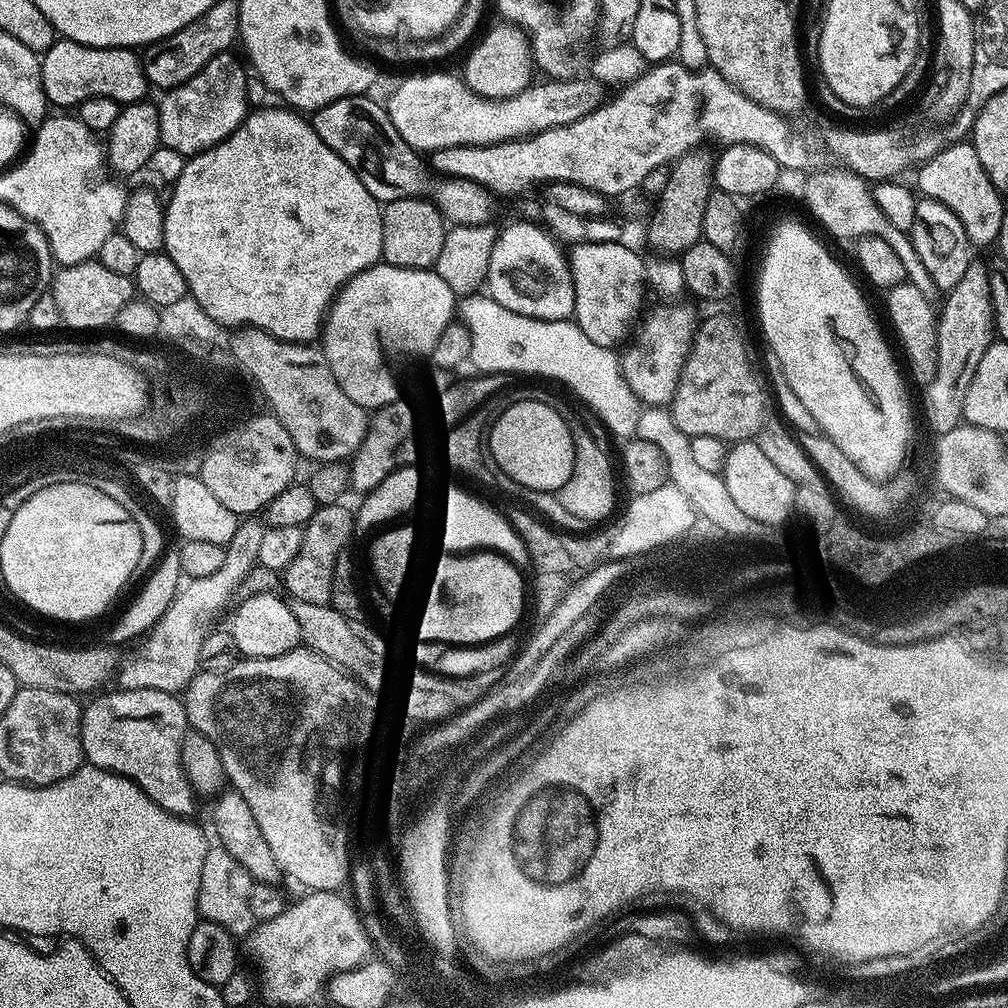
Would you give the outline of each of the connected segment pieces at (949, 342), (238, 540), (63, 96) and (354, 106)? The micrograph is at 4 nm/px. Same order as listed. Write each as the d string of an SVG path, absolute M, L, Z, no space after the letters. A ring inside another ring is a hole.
M979 262L969 264L966 274L958 278L958 286L947 289L944 305L939 305L936 333L938 334L938 364L934 370L934 378L926 386L928 392L924 396L924 412L928 415L928 424L936 431L943 434L954 430L964 420L964 399L966 390L974 378L974 370L986 354L986 350L994 342L994 317L992 314L992 291L988 282L988 271L985 265Z
M241 523L233 538L224 548L224 561L214 574L209 574L206 577L196 578L188 576L181 579L180 585L176 588L172 601L168 608L160 616L160 620L150 629L150 631L135 645L136 649L125 658L124 661L119 661L118 674L120 670L121 689L126 688L149 688L150 690L160 690L162 692L170 692L173 694L183 693L191 682L193 676L196 675L201 667L202 661L199 658L199 651L202 642L207 638L212 624L216 620L216 615L223 610L224 607L229 607L228 599L232 596L232 591L243 582L248 576L248 571L254 568L256 558L258 556L258 545L262 542L262 534L264 533L265 525L261 524L246 524Z
M67 38L57 39L41 57L45 99L56 106L72 108L88 97L112 97L121 105L139 103L150 85L144 76L143 61L136 55L133 49L98 48Z
M371 95L347 96L330 102L324 108L324 120L320 120L317 132L351 168L363 178L370 194L381 202L401 200L415 196L424 184L424 170L420 166L418 152L411 148L388 117L383 103L371 100Z

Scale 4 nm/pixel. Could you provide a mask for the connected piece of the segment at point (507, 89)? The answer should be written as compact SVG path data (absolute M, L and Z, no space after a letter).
M500 22L497 28L492 28L480 41L475 41L476 49L468 56L468 61L464 64L464 72L462 71L462 79L472 92L483 96L488 100L508 99L512 95L524 91L533 83L534 77L534 61L532 58L532 48L528 43L527 37L513 24Z

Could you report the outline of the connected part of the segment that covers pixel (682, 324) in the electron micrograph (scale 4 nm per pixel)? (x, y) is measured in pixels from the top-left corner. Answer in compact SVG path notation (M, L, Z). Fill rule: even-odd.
M656 316L640 332L632 349L622 356L622 374L648 406L664 406L671 401L680 381L680 370L690 351L690 324L684 316Z

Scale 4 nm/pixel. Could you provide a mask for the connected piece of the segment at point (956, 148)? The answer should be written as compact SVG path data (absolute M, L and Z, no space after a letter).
M952 142L932 156L924 165L919 165L920 173L916 176L916 184L920 187L919 195L929 200L942 202L962 222L962 230L966 230L968 243L977 249L995 245L998 230L1002 230L1002 214L1006 210L1005 197L992 183L978 162L976 147L971 142Z

